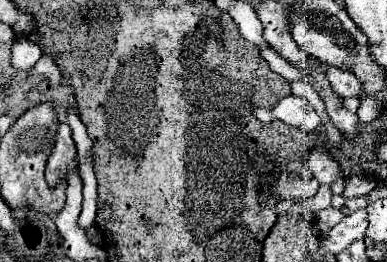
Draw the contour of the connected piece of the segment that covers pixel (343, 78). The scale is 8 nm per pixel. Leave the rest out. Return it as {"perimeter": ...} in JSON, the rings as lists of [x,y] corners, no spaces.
{"perimeter":[[[329,68],[327,70],[327,78],[333,86],[333,90],[343,96],[343,98],[349,98],[349,96],[359,96],[363,86],[359,80],[355,80],[355,76],[347,70],[339,70],[339,68]]]}

